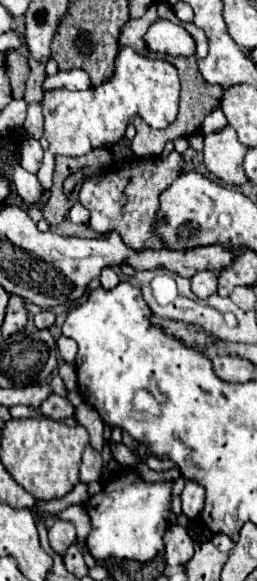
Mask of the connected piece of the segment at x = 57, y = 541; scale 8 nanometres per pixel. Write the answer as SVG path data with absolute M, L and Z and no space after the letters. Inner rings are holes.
M54 519L54 523L48 529L48 541L58 555L64 555L68 551L68 547L74 545L74 541L76 541L74 523L64 521L64 519Z

